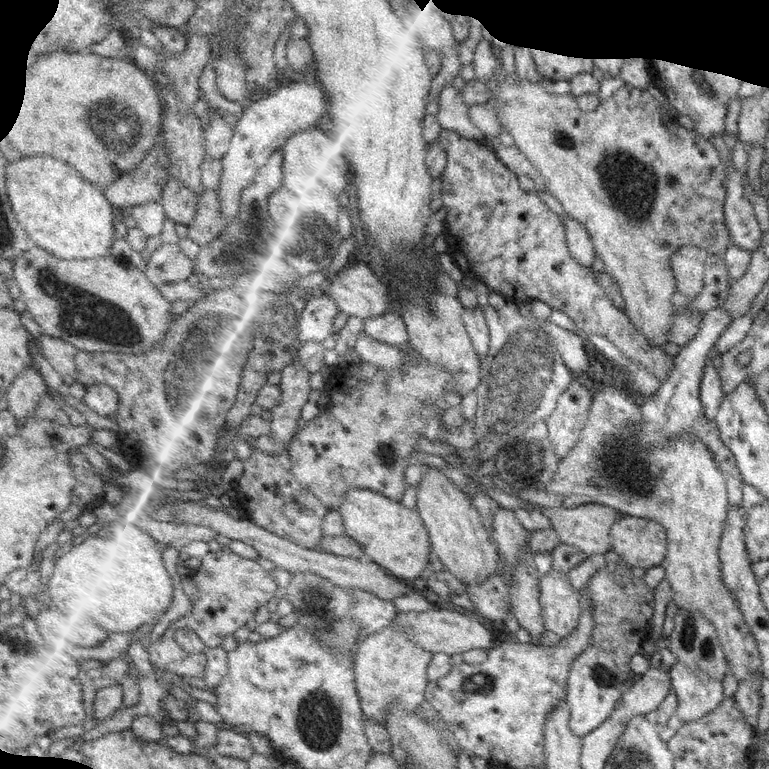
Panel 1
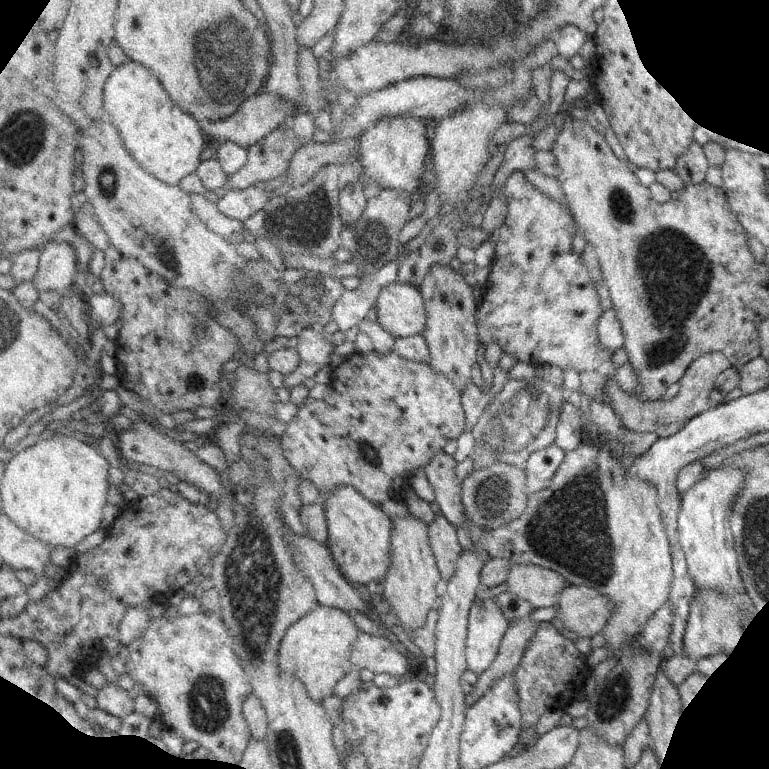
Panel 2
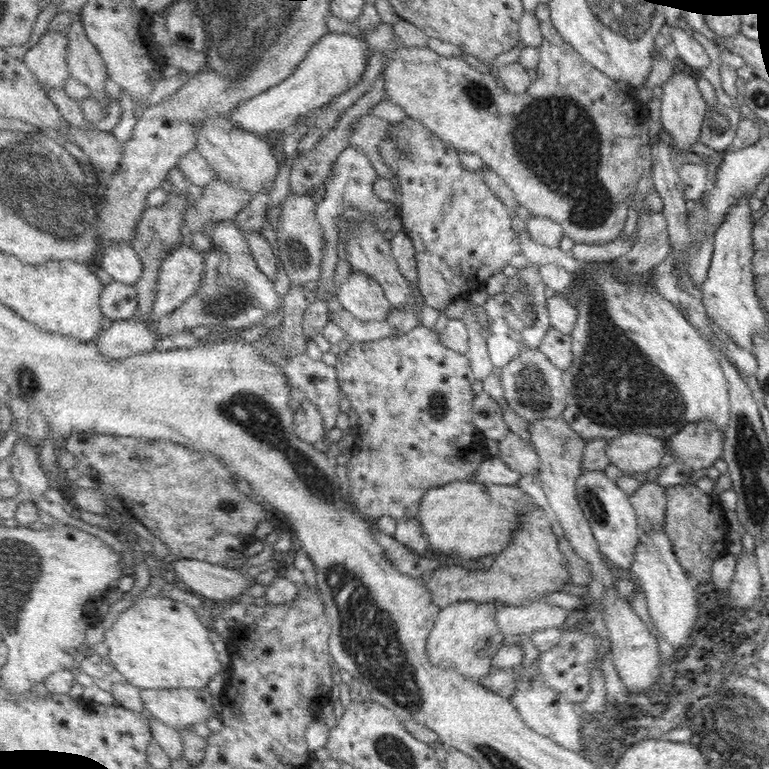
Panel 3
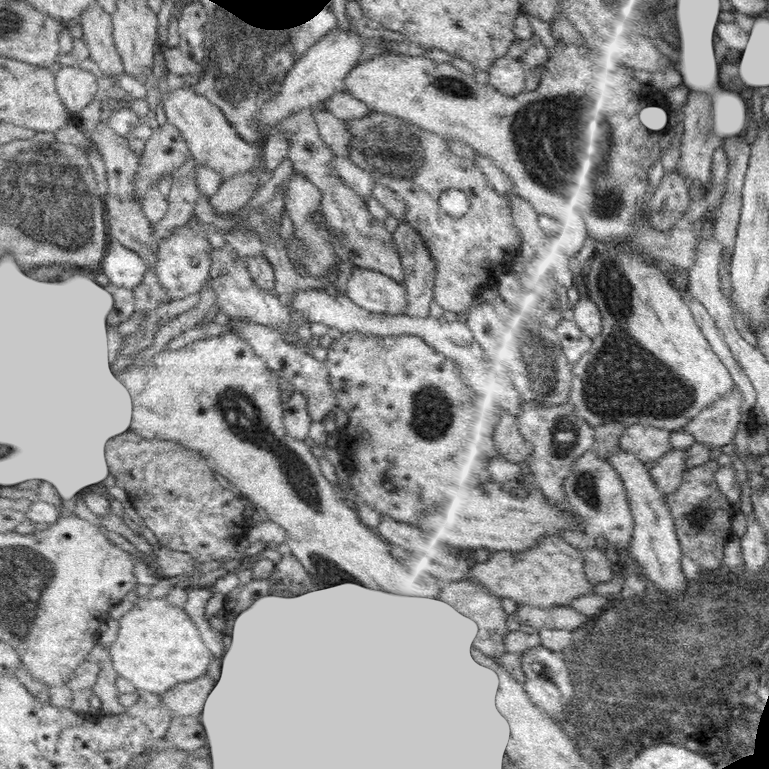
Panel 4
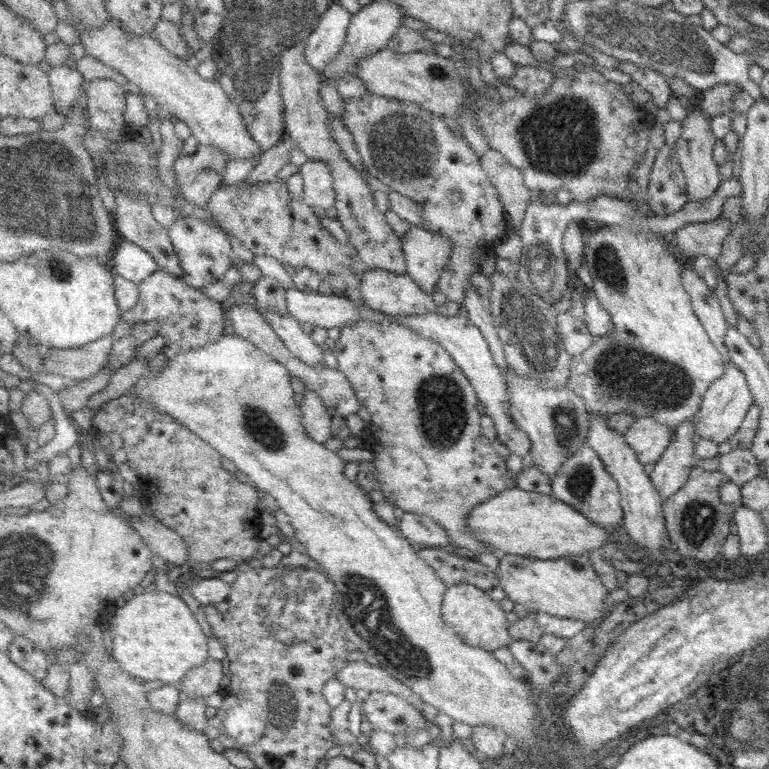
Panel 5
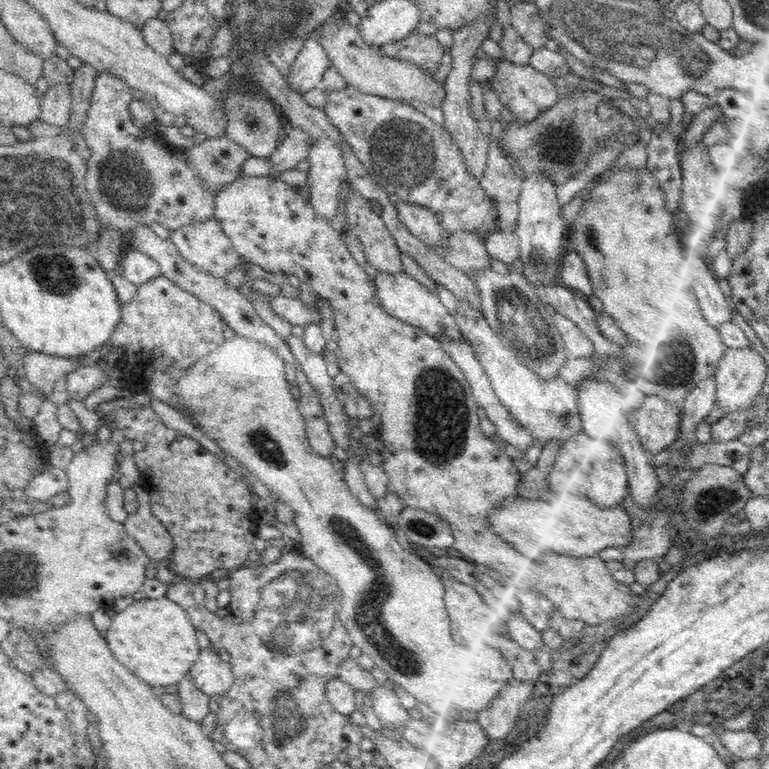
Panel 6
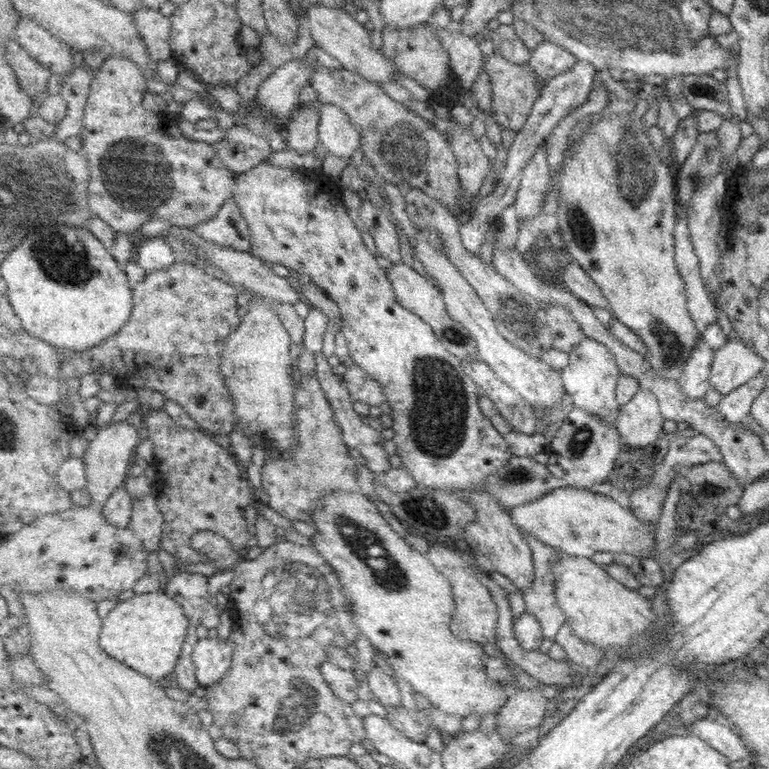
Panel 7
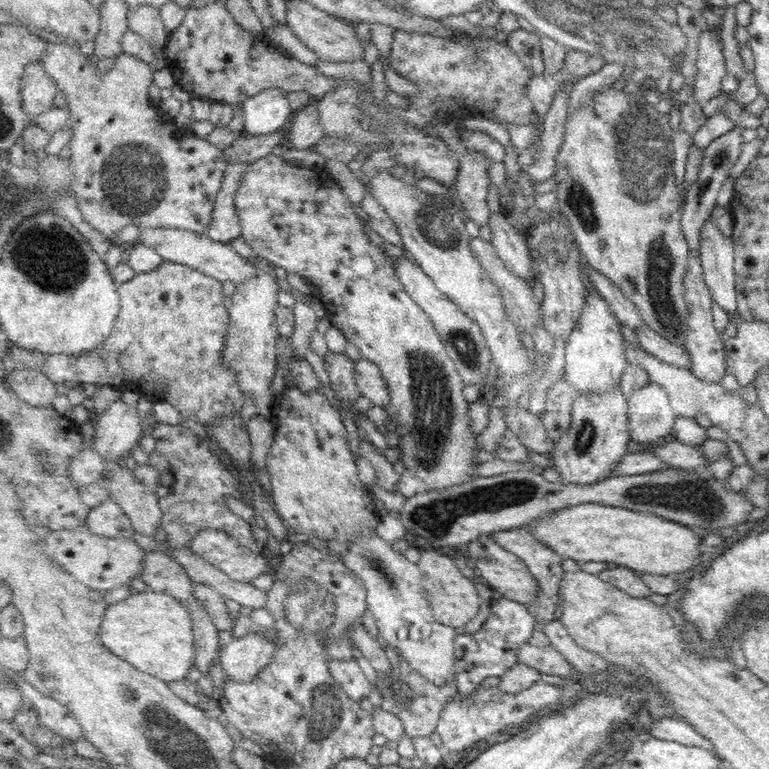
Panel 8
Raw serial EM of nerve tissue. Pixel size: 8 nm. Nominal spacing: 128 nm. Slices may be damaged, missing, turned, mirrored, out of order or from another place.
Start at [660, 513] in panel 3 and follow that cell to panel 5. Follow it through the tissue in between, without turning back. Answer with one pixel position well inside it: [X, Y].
[677, 463]

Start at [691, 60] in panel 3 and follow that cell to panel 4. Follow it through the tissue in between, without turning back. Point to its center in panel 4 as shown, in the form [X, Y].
[732, 35]

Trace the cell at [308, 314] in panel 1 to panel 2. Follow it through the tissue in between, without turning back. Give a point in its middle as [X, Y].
[356, 305]

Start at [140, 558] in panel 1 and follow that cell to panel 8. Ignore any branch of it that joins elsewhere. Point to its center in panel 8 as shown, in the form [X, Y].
[153, 630]

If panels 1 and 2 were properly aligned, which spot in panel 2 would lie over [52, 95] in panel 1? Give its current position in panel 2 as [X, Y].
[174, 11]

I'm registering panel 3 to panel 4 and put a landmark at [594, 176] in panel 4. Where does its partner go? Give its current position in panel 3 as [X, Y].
[582, 187]

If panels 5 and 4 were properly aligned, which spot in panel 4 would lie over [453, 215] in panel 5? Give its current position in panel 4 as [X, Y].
[453, 222]

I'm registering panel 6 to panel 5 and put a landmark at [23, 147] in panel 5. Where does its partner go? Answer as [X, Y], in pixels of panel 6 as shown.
[20, 153]

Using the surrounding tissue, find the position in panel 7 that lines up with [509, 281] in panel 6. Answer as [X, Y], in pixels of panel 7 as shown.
[507, 283]

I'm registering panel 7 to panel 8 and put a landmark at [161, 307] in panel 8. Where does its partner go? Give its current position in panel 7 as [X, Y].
[178, 309]

